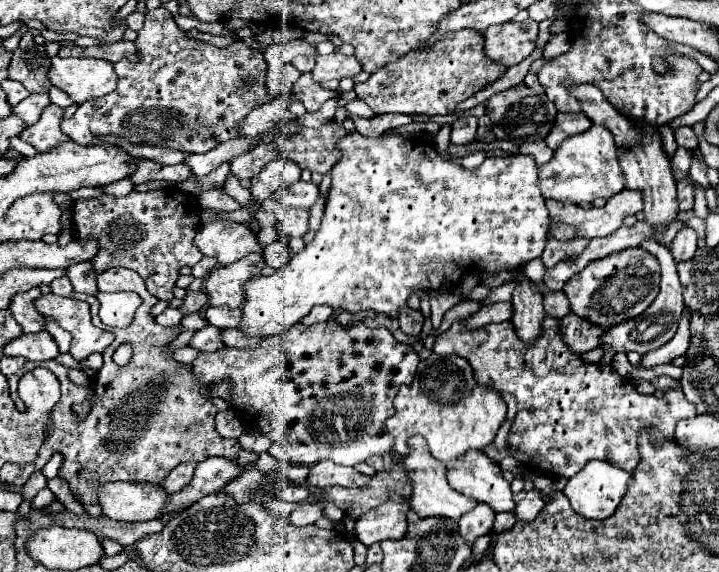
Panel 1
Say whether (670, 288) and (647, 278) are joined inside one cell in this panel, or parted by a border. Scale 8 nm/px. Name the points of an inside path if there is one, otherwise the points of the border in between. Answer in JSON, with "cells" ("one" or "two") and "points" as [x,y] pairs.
{"cells":"two","points":[[608,329],[611,326],[625,322],[625,320],[637,319],[637,316],[643,314],[659,295],[661,281],[659,261],[655,256],[640,247]]}

